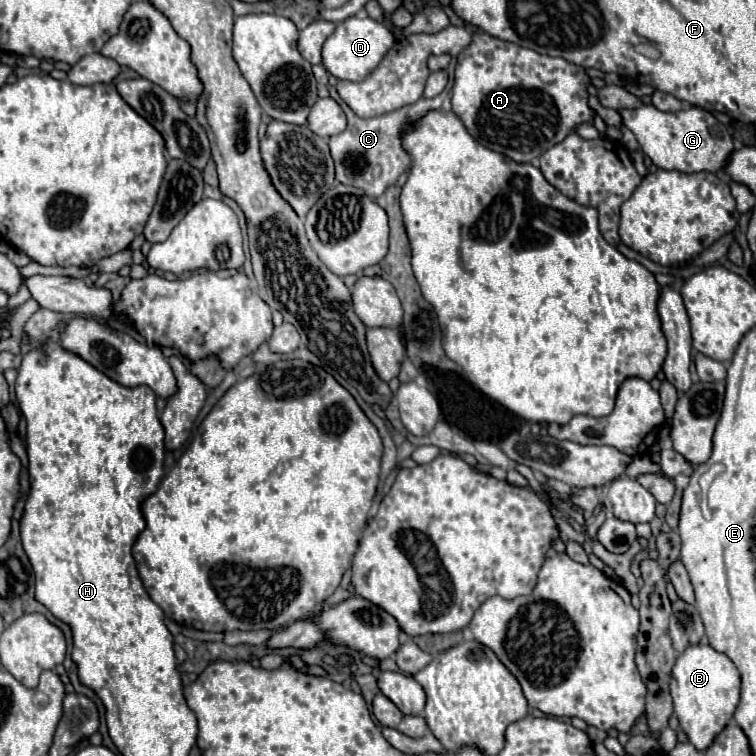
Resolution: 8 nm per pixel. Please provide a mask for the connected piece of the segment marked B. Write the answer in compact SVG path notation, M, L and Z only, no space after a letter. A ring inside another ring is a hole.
M697 644L687 648L677 658L671 676L671 696L679 726L685 732L687 740L699 752L705 752L713 744L717 734L729 724L739 706L739 672L725 654L715 652L711 646Z

